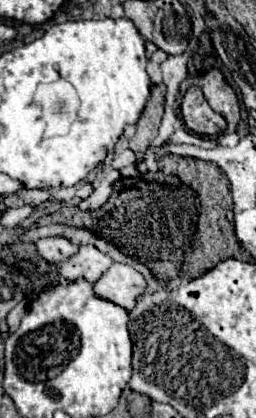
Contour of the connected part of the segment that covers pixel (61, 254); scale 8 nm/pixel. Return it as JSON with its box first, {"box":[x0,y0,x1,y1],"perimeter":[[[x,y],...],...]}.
{"box":[35,237,77,263],"perimeter":[[[65,237],[39,239],[35,245],[37,245],[39,255],[49,263],[61,263],[77,253],[77,247],[73,243],[69,243]]]}

